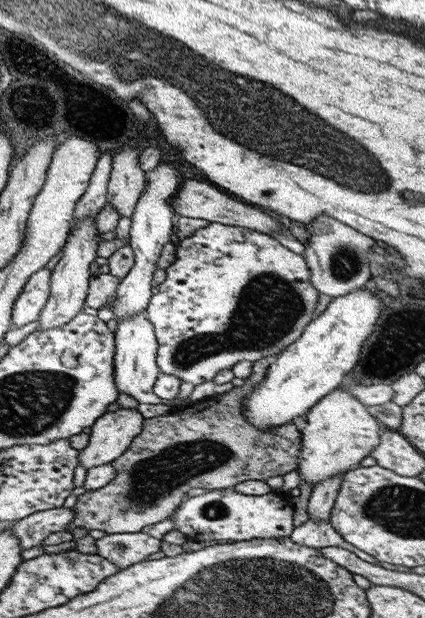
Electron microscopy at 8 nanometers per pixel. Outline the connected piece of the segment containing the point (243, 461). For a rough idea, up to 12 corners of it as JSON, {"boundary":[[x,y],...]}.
{"boundary":[[252,384],[145,418],[65,526],[139,532],[191,487],[297,469],[293,423],[255,429]]}

